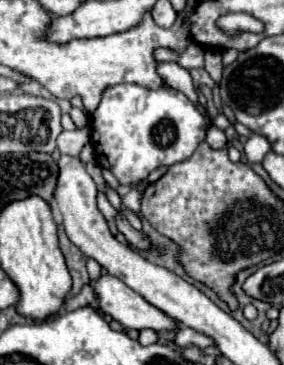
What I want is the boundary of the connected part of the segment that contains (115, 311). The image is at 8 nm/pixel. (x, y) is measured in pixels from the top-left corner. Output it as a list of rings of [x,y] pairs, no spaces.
[[[102,275],[92,283],[92,287],[100,299],[100,309],[120,321],[126,329],[152,329],[156,333],[178,329],[178,321],[150,305],[144,297],[112,275]]]

